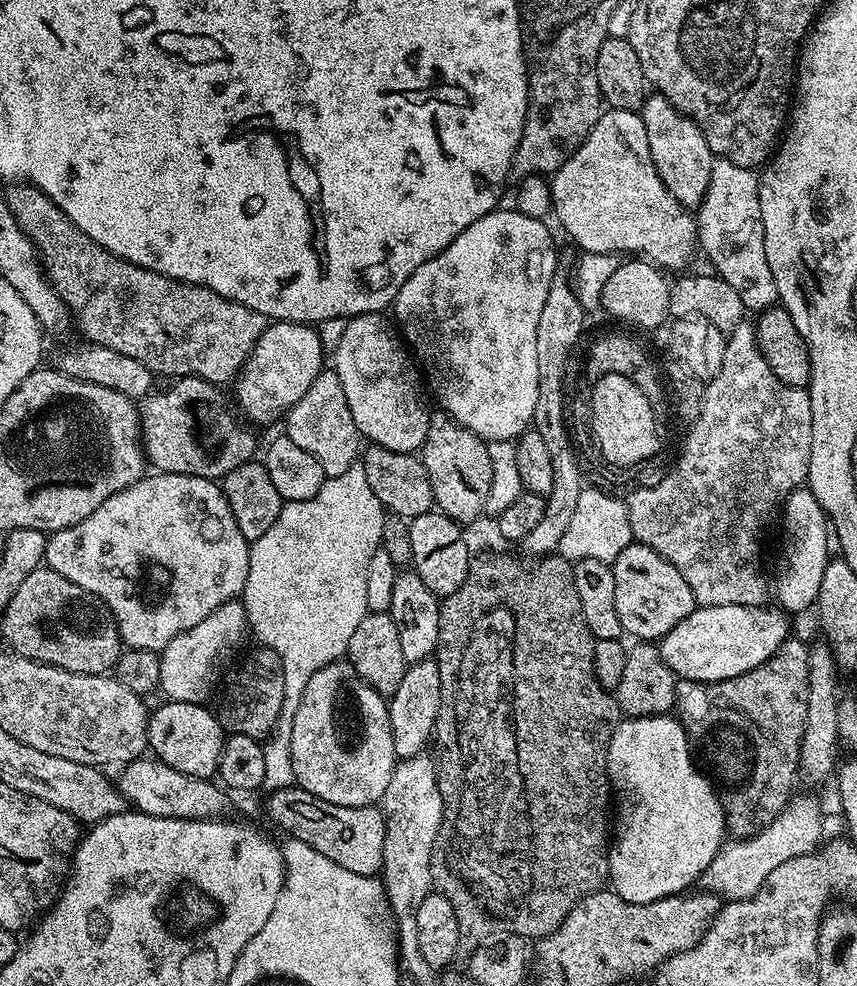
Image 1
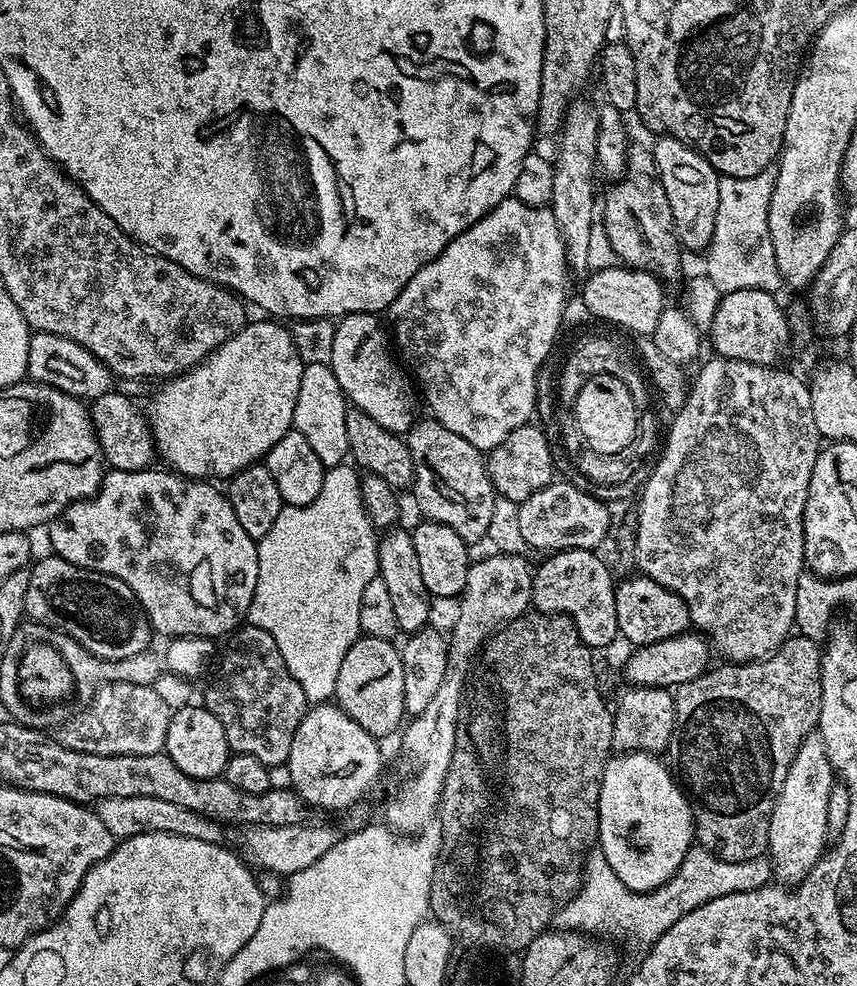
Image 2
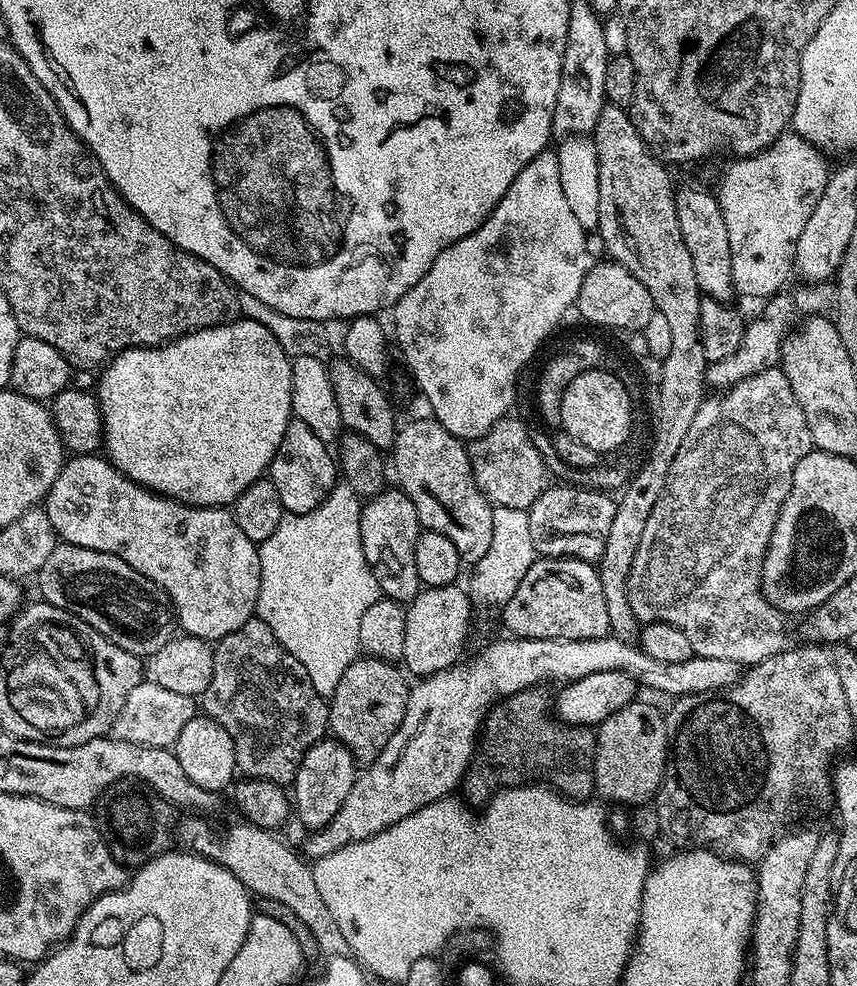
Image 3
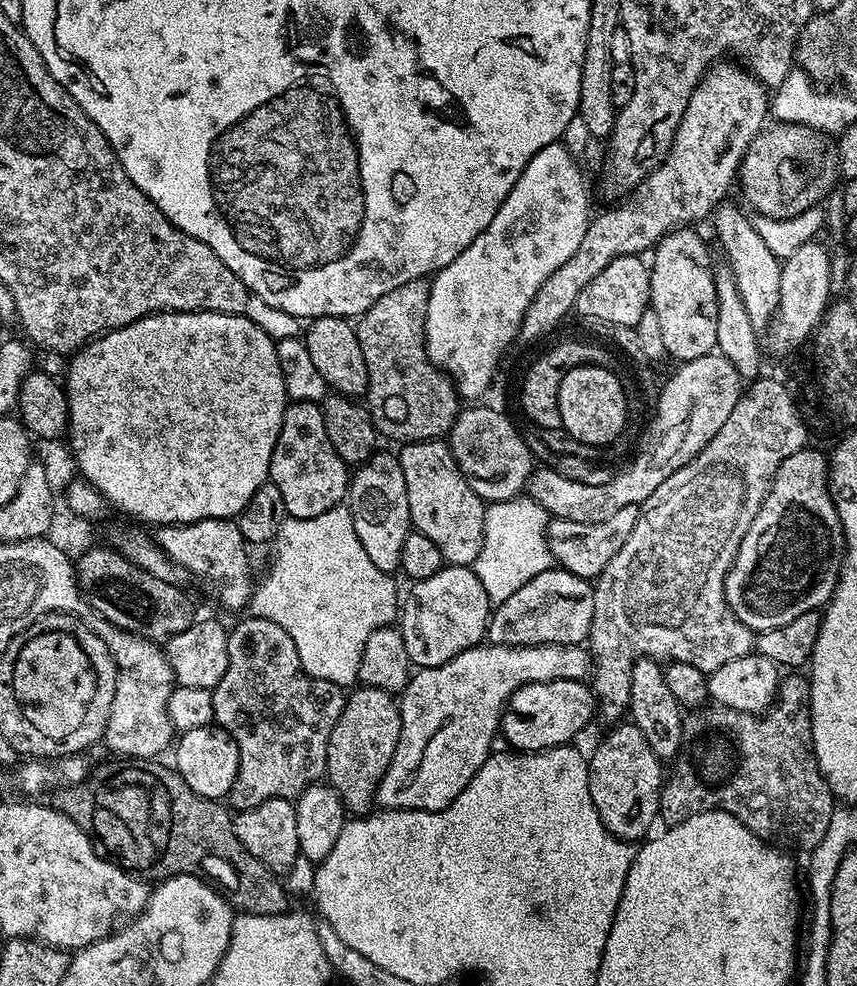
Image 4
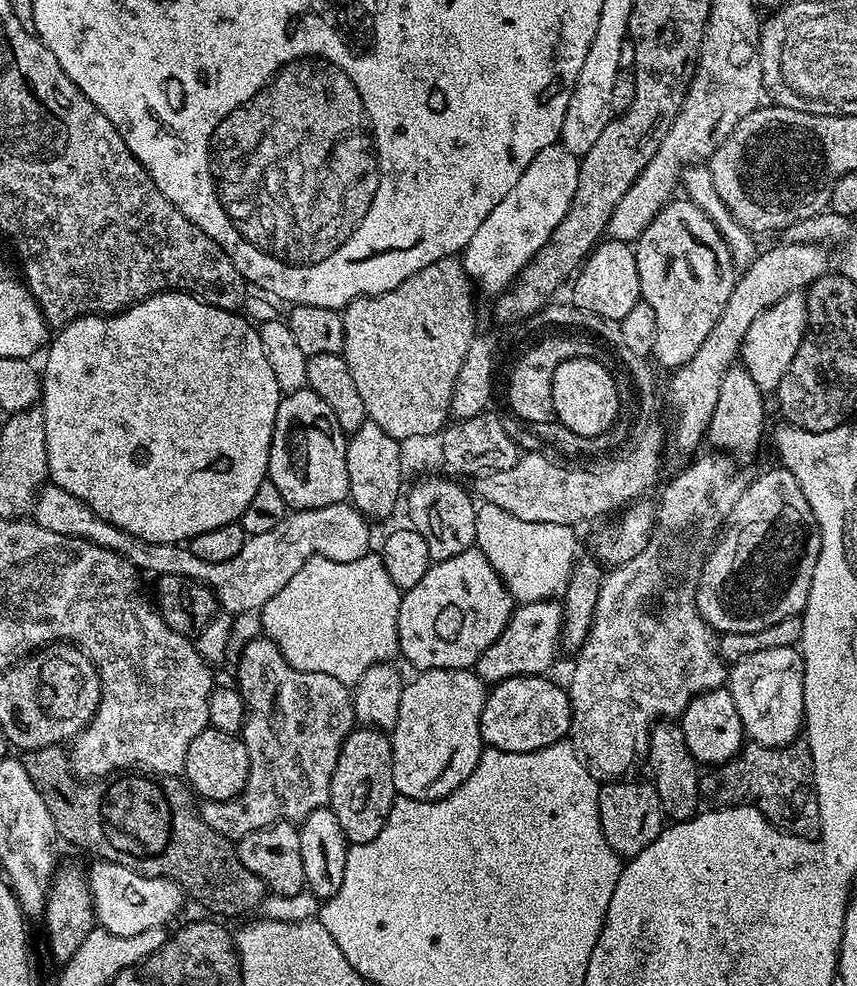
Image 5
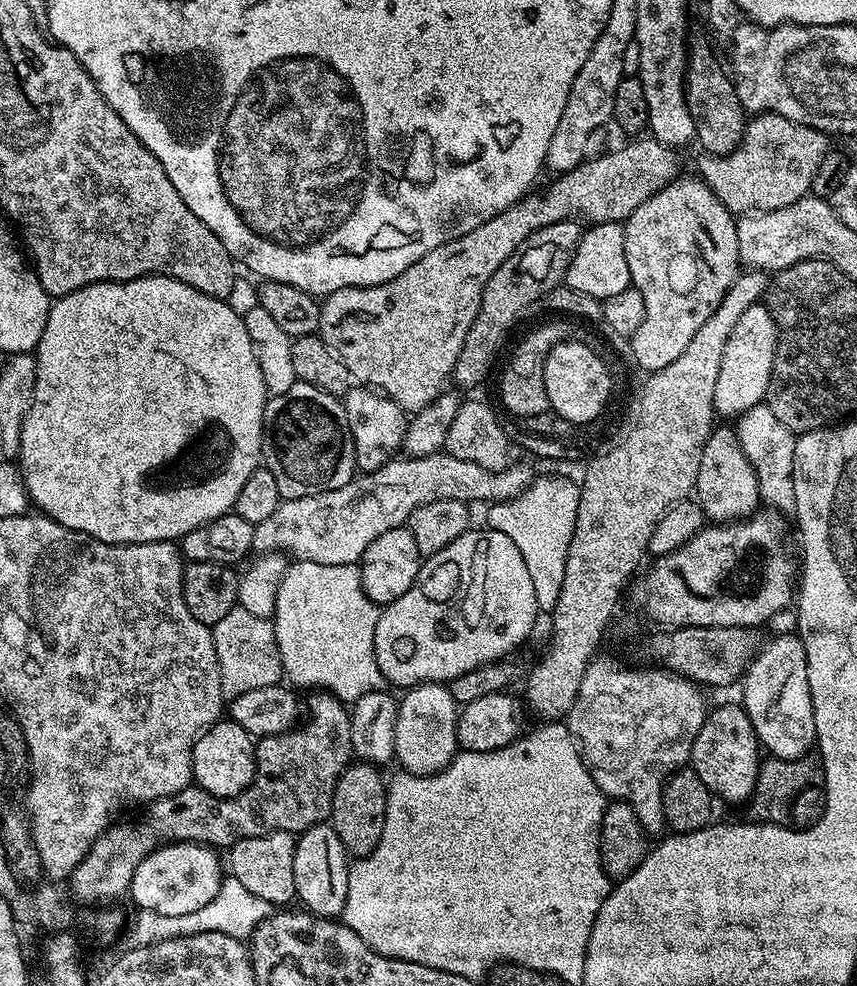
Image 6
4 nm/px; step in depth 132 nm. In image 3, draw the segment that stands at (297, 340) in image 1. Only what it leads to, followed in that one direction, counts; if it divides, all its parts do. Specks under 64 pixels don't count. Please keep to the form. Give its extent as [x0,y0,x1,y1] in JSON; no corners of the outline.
[94,318,293,508]

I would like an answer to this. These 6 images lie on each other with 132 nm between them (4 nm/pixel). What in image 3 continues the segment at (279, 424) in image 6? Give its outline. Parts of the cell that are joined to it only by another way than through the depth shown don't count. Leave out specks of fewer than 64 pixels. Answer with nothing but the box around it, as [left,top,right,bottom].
[266,418,338,514]

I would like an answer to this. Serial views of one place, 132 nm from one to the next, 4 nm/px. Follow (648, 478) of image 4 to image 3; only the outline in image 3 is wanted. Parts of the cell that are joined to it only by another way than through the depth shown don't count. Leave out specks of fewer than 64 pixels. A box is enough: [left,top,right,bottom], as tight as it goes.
[707,287,834,390]

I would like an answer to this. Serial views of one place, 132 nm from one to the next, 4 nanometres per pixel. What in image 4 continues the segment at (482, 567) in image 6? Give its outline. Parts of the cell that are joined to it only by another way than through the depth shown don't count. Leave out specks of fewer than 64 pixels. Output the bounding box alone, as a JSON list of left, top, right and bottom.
[398,564,490,669]

